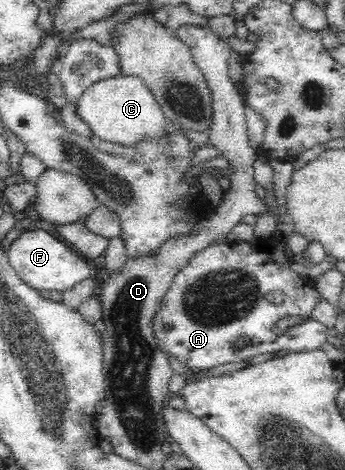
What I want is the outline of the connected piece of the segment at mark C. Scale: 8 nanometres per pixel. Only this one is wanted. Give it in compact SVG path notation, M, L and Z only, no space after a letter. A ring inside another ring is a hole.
M117 75L107 80L101 79L87 87L76 101L76 114L80 120L86 122L93 135L100 140L116 143L119 146L137 146L138 142L150 142L165 132L168 132L166 118L158 102L150 93L146 84L135 75Z

